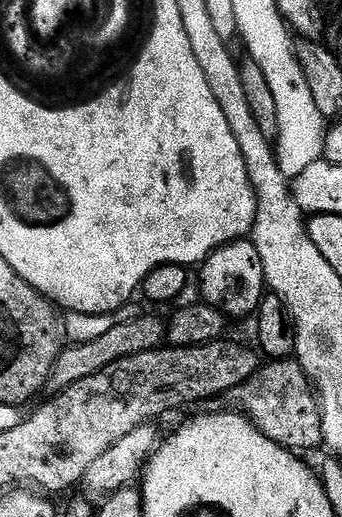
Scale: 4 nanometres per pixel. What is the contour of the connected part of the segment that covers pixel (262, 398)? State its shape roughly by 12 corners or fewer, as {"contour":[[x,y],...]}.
{"contour":[[297,359],[263,363],[229,399],[282,448],[323,447]]}

